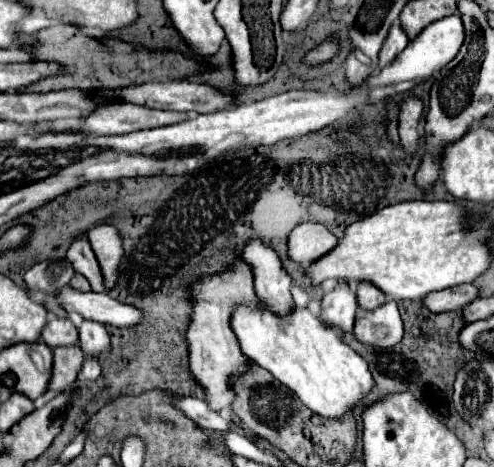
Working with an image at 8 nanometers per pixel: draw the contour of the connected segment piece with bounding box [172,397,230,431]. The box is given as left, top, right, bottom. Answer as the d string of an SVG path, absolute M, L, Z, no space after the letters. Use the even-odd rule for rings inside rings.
M182 397L182 399L174 399L172 407L182 411L188 419L192 419L196 425L202 427L210 427L210 429L218 429L218 431L228 431L230 429L230 421L226 421L220 413L212 411L206 401L196 399L196 397Z

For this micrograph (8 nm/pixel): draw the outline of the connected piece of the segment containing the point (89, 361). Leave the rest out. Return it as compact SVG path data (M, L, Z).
M86 357L84 365L82 365L82 375L90 381L96 381L100 375L100 363L96 357Z

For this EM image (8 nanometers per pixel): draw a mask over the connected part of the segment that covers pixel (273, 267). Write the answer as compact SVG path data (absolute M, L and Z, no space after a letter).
M248 239L242 249L244 261L254 273L254 289L258 297L278 315L286 315L294 301L290 295L292 277L286 273L278 253L262 239Z

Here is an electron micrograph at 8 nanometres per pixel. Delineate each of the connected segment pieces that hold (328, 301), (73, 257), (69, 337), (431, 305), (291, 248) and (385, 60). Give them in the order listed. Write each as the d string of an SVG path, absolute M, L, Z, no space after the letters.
M338 281L334 289L330 289L322 299L322 317L328 325L338 327L342 331L352 331L354 317L358 311L356 293L346 281Z
M86 233L78 235L72 241L72 245L70 245L68 253L66 253L66 259L74 265L76 273L82 273L84 277L88 277L88 281L90 281L94 291L106 291L104 289L104 281L102 281L100 265L98 265L96 257L94 257L94 251L90 247L90 241L88 241Z
M50 319L42 331L42 341L54 347L70 347L78 343L78 329L70 319Z
M456 285L438 293L430 293L424 299L424 305L428 309L434 309L434 313L442 311L460 311L464 305L470 305L478 299L478 287L476 285Z
M300 223L288 239L288 255L290 259L310 265L330 253L338 245L338 237L334 237L320 223Z
M394 23L392 29L390 29L390 33L388 33L388 37L386 37L386 41L384 41L384 45L382 45L382 49L380 49L378 71L382 67L390 65L404 51L406 45L408 45L408 37L406 37L404 29L400 29L400 23Z

